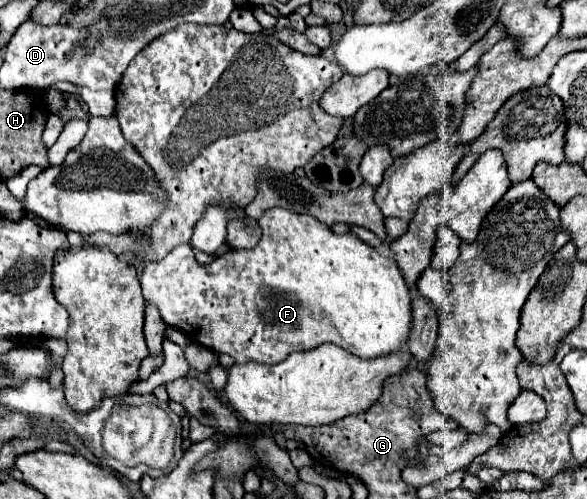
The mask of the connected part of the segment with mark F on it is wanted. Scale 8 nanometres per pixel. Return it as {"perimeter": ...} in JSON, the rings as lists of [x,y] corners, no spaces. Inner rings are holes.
{"perimeter":[[[271,207],[269,211],[265,211],[265,215],[259,219],[259,225],[261,225],[263,235],[261,235],[261,241],[251,251],[227,251],[225,255],[217,257],[209,265],[201,265],[193,257],[193,251],[191,251],[189,245],[179,245],[165,259],[161,259],[159,263],[147,263],[145,269],[143,269],[143,275],[141,275],[143,297],[159,307],[161,317],[169,327],[175,327],[175,329],[183,331],[189,339],[193,339],[193,343],[199,343],[203,347],[211,347],[209,351],[213,351],[217,355],[221,355],[221,353],[231,355],[235,359],[235,363],[255,361],[255,363],[275,365],[275,363],[281,363],[293,351],[315,349],[323,343],[335,343],[335,345],[343,347],[345,351],[349,351],[357,357],[363,357],[363,359],[395,353],[395,351],[405,347],[407,337],[409,337],[409,329],[411,329],[411,295],[409,295],[409,287],[405,285],[405,279],[403,279],[403,275],[401,275],[401,271],[399,271],[399,267],[397,267],[397,263],[391,255],[381,253],[379,249],[363,243],[351,231],[343,233],[343,235],[337,235],[329,227],[325,227],[325,223],[321,223],[319,219],[313,219],[311,215],[285,211],[283,207]]]}

